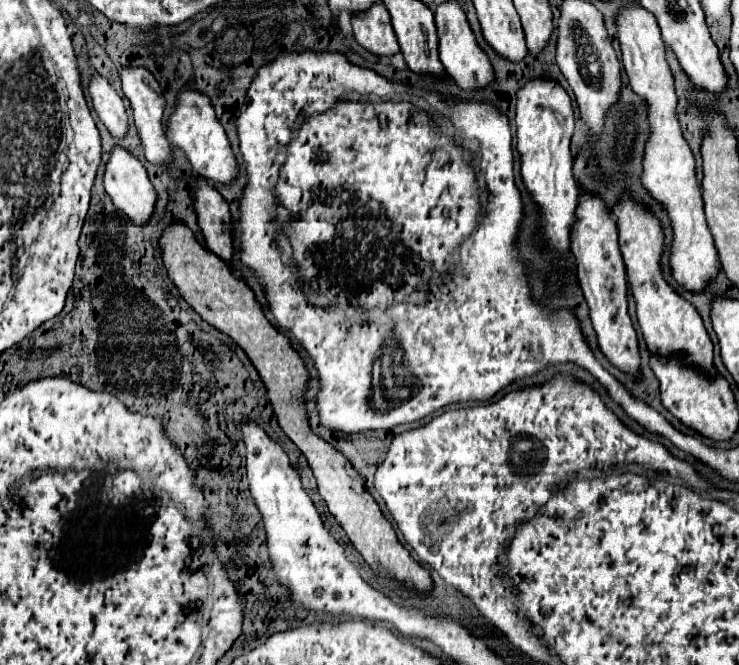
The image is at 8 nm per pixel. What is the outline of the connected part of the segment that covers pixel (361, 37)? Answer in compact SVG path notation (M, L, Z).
M382 1L372 5L368 13L352 17L352 27L356 41L364 49L376 55L394 55L398 51L398 41L390 23L390 13L386 11Z

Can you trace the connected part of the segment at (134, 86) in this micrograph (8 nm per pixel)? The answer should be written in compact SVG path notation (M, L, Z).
M120 67L118 73L120 73L120 81L122 81L122 91L128 97L130 107L132 107L134 123L136 123L146 159L150 163L166 165L172 159L172 149L170 149L166 133L162 129L162 111L164 111L166 101L164 101L164 95L162 95L158 81L154 79L154 75L146 67Z

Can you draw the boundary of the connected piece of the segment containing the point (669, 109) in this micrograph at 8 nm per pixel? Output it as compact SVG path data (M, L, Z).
M630 3L620 7L618 15L616 15L616 29L618 29L618 41L620 41L620 49L622 49L622 63L624 69L628 73L630 79L630 87L642 95L648 101L648 119L650 119L650 139L646 143L646 153L644 153L644 173L642 173L642 185L652 193L654 199L658 199L670 219L672 219L672 227L674 227L674 241L672 241L672 255L670 255L670 265L672 265L672 275L674 279L684 285L690 291L700 291L718 271L718 251L714 247L712 241L712 233L708 229L708 223L704 221L704 211L702 211L702 193L700 193L700 185L696 181L696 173L694 173L694 155L688 147L688 143L682 137L680 125L678 125L678 117L676 117L676 93L674 93L674 83L672 83L672 73L670 67L666 63L664 57L664 43L662 43L662 35L660 35L660 27L656 23L656 19L652 17L652 13L648 13L642 5L638 3Z

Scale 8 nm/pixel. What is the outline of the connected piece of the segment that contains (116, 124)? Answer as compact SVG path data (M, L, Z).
M96 73L90 77L88 93L92 97L94 111L98 113L102 123L108 127L108 131L116 139L122 137L128 129L128 117L126 117L126 109L124 109L120 95L112 89L112 85L104 77Z

